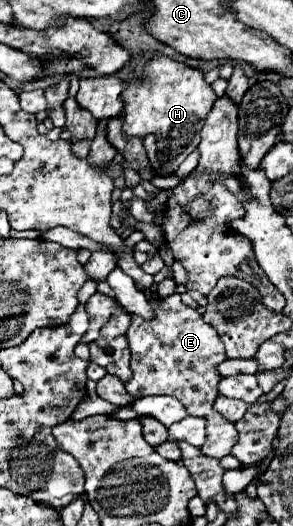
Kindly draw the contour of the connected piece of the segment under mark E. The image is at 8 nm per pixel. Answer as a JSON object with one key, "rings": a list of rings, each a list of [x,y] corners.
{"rings":[[[173,293],[167,299],[153,299],[151,305],[155,311],[153,321],[131,315],[133,323],[127,331],[127,339],[131,347],[133,379],[125,385],[127,393],[133,397],[169,395],[179,399],[189,415],[207,419],[207,441],[201,451],[215,459],[231,455],[231,449],[238,441],[237,430],[234,423],[223,419],[213,409],[213,401],[217,399],[217,383],[221,381],[215,367],[227,359],[225,345],[221,343],[217,331],[213,331],[213,327],[205,323],[195,309],[183,305],[179,293]]]}

